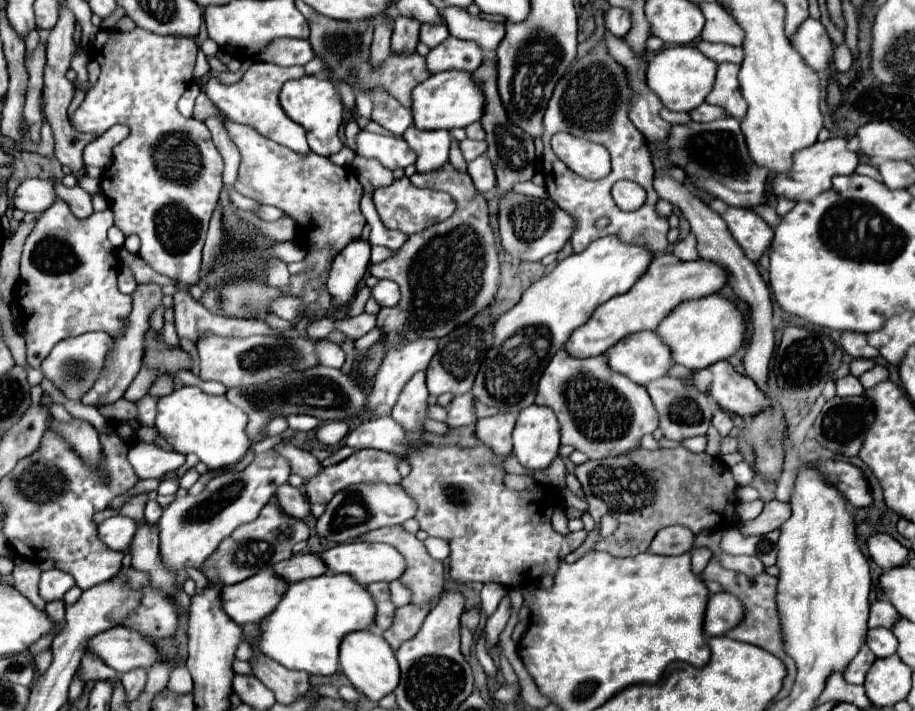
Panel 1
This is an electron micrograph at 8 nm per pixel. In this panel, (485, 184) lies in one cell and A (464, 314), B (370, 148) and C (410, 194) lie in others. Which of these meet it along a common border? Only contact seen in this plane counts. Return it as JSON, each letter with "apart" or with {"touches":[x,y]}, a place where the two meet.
{"A":{"touches":[474,185]},"B":"apart","C":"apart"}

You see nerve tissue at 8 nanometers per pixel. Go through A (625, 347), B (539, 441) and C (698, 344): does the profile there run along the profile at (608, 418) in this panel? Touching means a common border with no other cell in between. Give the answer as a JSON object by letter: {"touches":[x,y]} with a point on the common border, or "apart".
{"A":{"touches":[622,373]},"B":{"touches":[555,415]},"C":"apart"}

